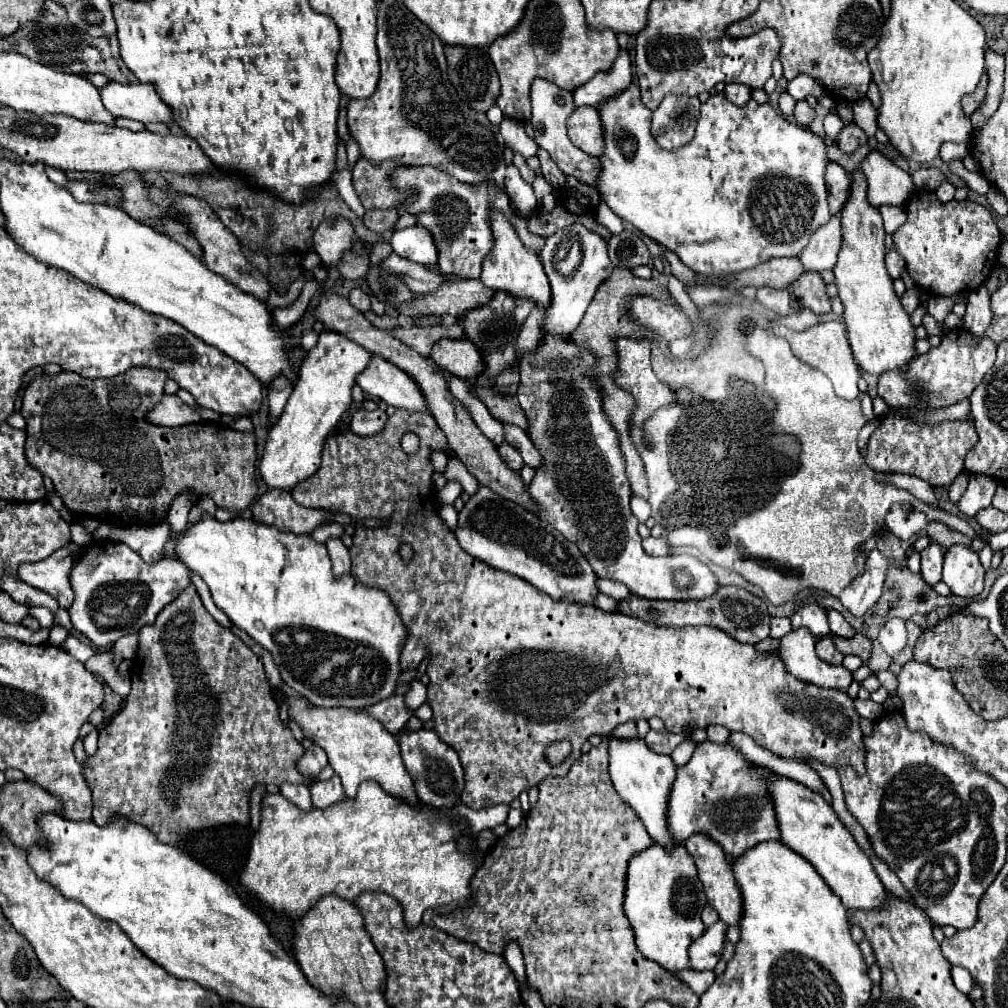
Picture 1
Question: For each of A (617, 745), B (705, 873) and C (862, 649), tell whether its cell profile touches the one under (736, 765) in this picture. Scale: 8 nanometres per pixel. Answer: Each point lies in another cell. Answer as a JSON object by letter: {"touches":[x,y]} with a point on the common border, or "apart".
{"A":{"touches":[667,809]},"B":{"touches":[713,842]},"C":"apart"}

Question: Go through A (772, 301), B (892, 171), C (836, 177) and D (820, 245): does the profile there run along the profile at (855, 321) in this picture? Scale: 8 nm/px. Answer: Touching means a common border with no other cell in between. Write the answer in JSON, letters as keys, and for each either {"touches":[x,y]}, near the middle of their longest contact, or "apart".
{"A":"apart","B":{"touches":[866,190]},"C":{"touches":[849,194]},"D":{"touches":[841,241]}}

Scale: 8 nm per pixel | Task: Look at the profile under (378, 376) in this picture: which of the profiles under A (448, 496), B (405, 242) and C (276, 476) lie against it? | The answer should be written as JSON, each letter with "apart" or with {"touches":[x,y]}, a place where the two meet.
{"A":"apart","B":"apart","C":{"touches":[363,369]}}

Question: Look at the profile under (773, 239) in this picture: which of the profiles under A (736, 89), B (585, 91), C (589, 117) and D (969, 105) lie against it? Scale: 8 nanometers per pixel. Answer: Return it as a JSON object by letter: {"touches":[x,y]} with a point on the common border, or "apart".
{"A":{"touches":[733,102]},"B":{"touches":[616,96]},"C":{"touches":[603,131]},"D":"apart"}

